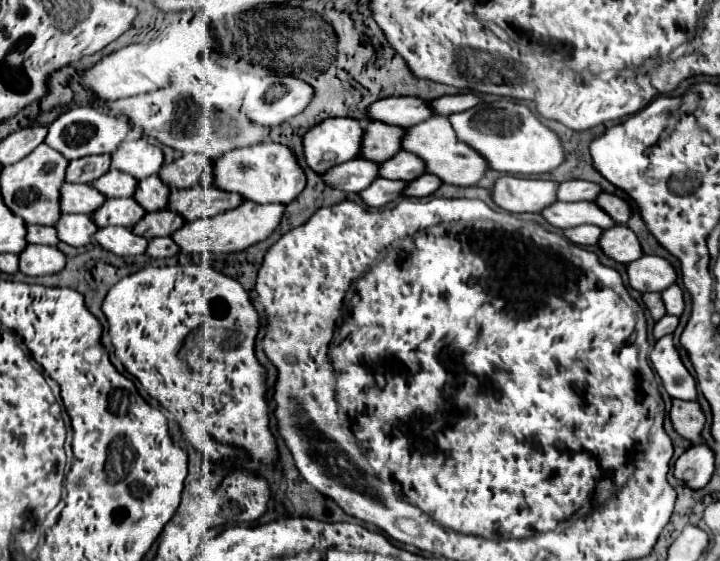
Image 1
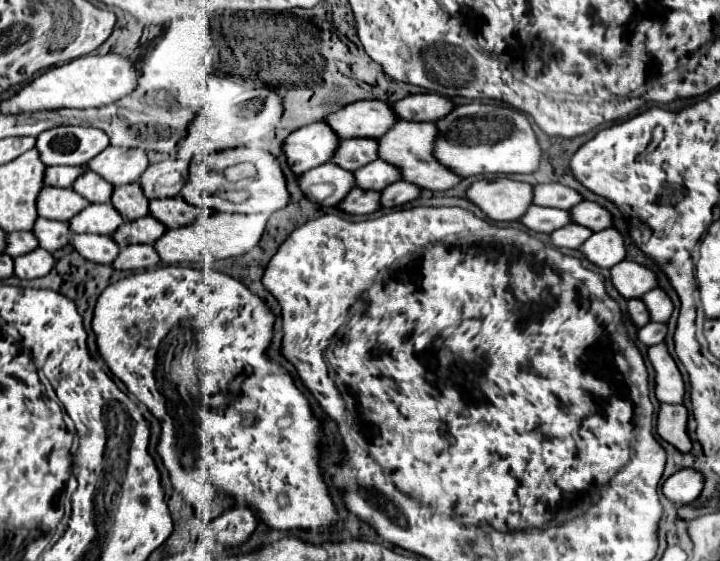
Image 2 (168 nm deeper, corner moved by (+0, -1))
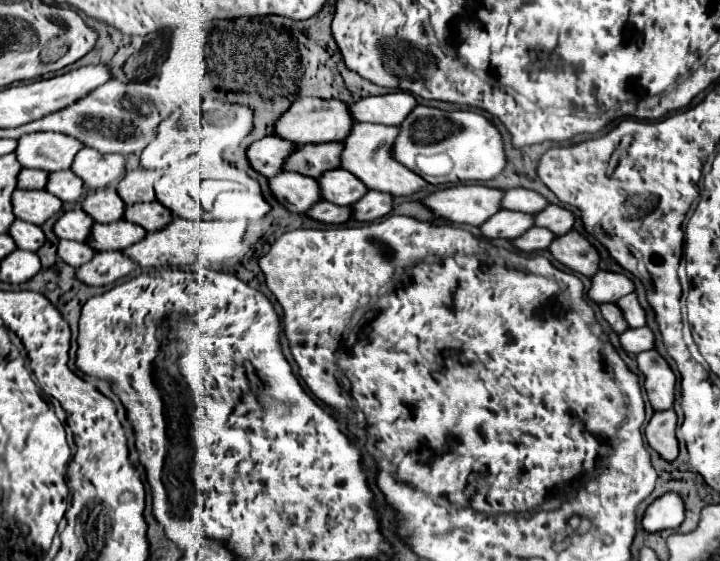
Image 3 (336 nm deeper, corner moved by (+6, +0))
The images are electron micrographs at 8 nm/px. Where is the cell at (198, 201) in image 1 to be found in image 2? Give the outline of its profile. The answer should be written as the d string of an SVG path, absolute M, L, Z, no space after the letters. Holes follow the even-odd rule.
M172 197L172 199L150 201L148 213L156 221L160 221L166 229L174 229L174 227L184 227L192 223L204 211L200 211L198 207L188 207L188 203L182 203L180 197Z

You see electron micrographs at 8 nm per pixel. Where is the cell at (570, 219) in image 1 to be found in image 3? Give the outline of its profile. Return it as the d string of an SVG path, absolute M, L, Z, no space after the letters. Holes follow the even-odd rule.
M500 210L482 224L482 236L486 238L518 238L522 232L530 230L534 226L534 214L522 214L514 210Z

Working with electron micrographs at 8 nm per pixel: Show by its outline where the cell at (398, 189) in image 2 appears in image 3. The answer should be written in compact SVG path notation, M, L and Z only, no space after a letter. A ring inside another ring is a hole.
M370 190L364 198L360 198L354 204L354 218L360 222L374 222L386 214L390 214L394 208L394 196L382 194Z

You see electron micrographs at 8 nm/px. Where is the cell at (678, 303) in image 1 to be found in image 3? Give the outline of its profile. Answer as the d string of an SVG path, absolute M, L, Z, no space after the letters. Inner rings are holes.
M628 294L628 296L620 298L616 304L620 306L620 310L622 310L626 322L630 324L630 328L646 326L646 312L644 312L644 308L640 306L636 294Z

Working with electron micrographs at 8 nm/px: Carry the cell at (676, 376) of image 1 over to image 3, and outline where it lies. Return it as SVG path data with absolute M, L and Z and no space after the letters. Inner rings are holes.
M646 350L636 356L638 368L644 374L644 386L648 400L654 410L668 410L674 404L674 392L676 392L676 376L670 368L670 364L656 352Z

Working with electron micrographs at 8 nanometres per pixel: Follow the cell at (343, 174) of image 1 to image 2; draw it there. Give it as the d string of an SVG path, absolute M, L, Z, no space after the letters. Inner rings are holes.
M324 163L314 167L298 177L302 193L318 205L334 207L338 205L348 191L354 187L354 179L350 171L336 167L334 163Z

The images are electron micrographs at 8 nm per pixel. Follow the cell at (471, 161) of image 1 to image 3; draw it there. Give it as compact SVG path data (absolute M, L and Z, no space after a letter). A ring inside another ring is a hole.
M358 124L352 128L352 134L344 140L342 152L342 168L358 176L370 190L388 192L392 196L410 196L428 186L428 182L406 170L406 166L394 162L394 138L398 138L398 126L382 126L382 124Z

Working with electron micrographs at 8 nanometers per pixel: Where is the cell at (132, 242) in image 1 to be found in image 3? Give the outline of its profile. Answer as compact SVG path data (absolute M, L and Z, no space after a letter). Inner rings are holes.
M60 240L58 242L58 258L68 262L70 266L78 268L84 262L90 262L90 258L94 258L96 250L92 246L88 246L86 242L74 242L74 240Z

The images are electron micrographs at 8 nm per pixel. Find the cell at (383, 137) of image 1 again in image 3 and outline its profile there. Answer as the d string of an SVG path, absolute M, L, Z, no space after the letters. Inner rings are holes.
M342 142L304 144L286 160L284 170L294 170L312 178L320 178L320 174L340 168L338 154L342 154Z

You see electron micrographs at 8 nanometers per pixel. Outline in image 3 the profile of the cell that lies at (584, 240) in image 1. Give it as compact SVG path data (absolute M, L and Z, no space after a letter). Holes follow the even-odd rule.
M534 226L526 234L512 240L512 244L522 252L540 252L546 250L550 242L554 242L554 236L556 234L550 234L550 230L542 230L540 226Z

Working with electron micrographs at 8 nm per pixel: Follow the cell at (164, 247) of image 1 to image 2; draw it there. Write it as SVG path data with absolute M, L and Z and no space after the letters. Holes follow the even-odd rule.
M128 245L120 249L120 255L114 259L112 269L116 271L136 271L160 265L160 257L152 245Z

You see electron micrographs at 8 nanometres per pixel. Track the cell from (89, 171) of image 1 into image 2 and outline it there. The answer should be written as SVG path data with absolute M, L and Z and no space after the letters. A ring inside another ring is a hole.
M48 167L44 173L44 185L72 187L74 179L84 173L86 167Z

